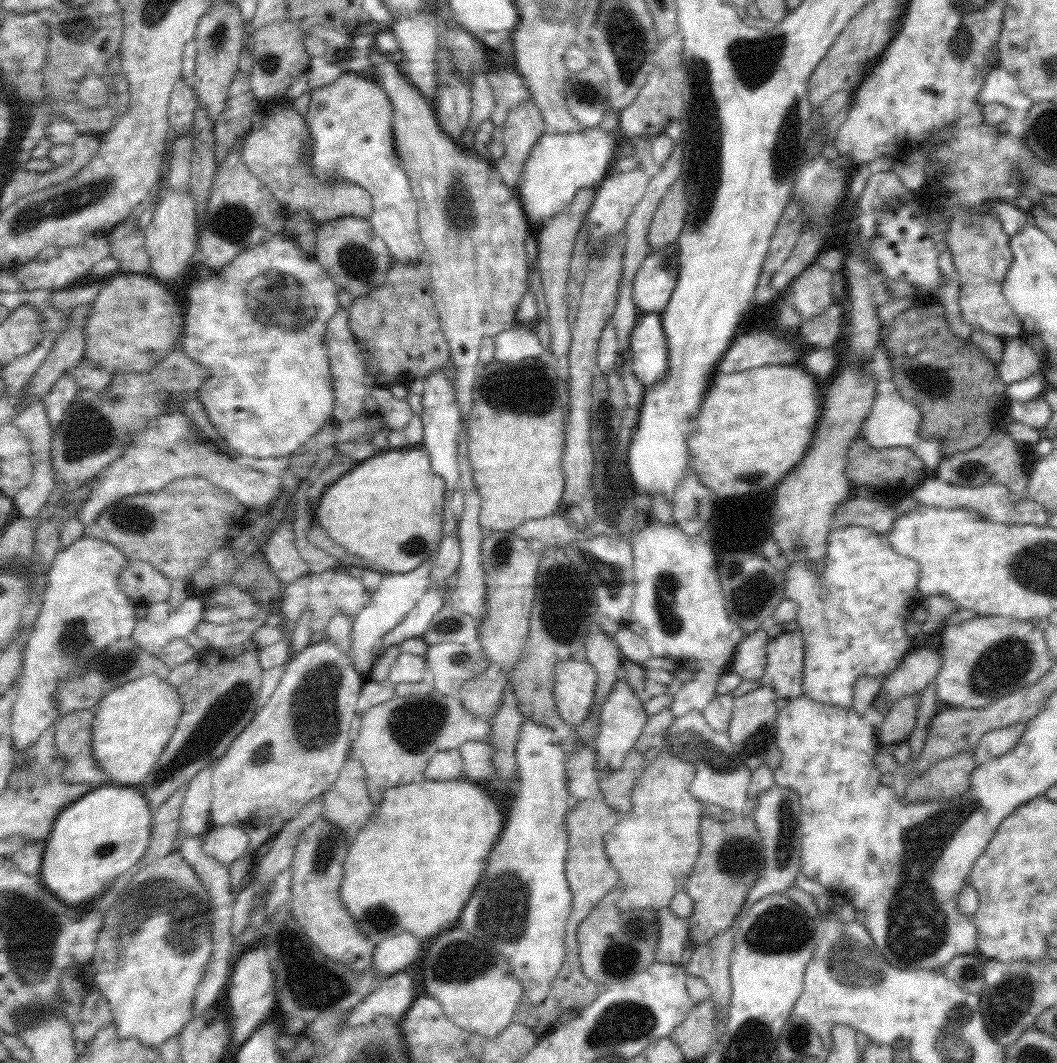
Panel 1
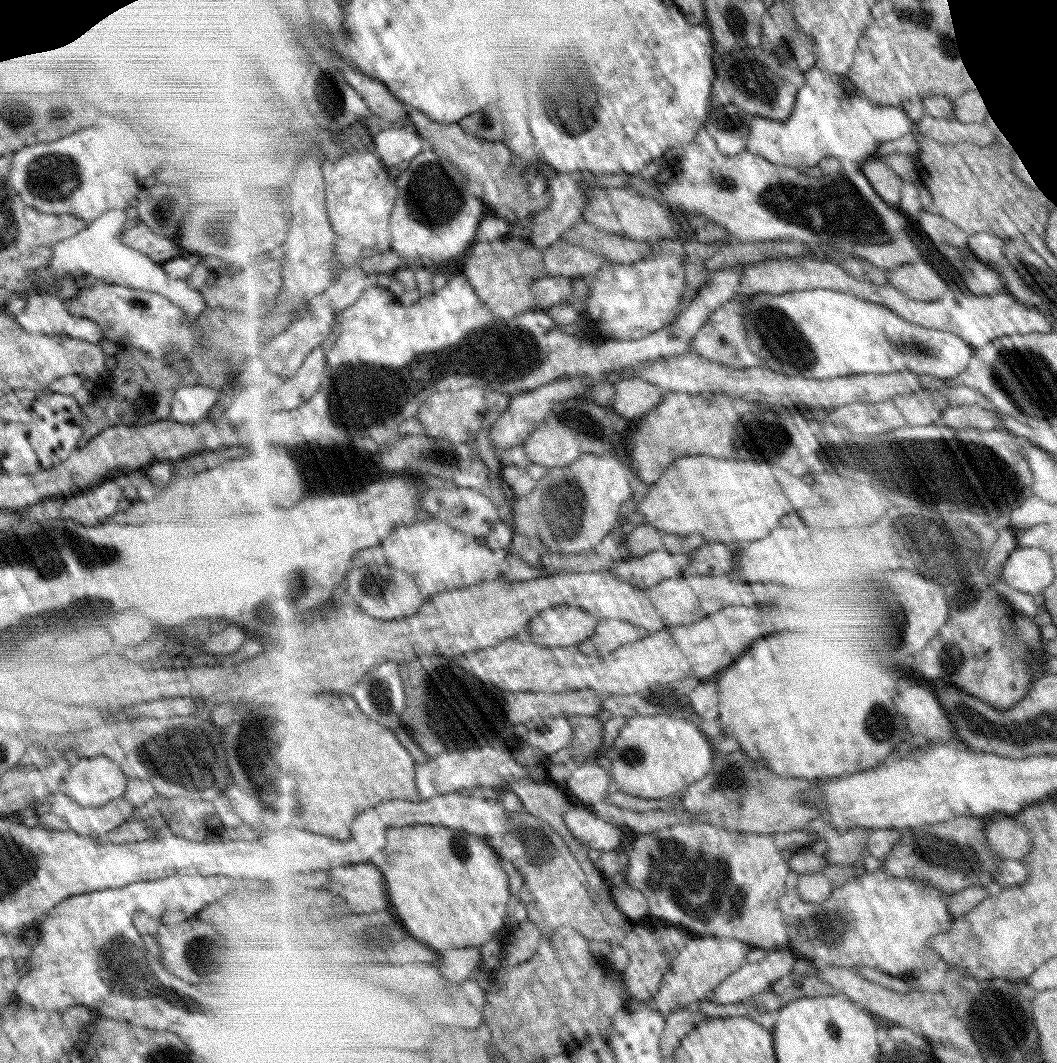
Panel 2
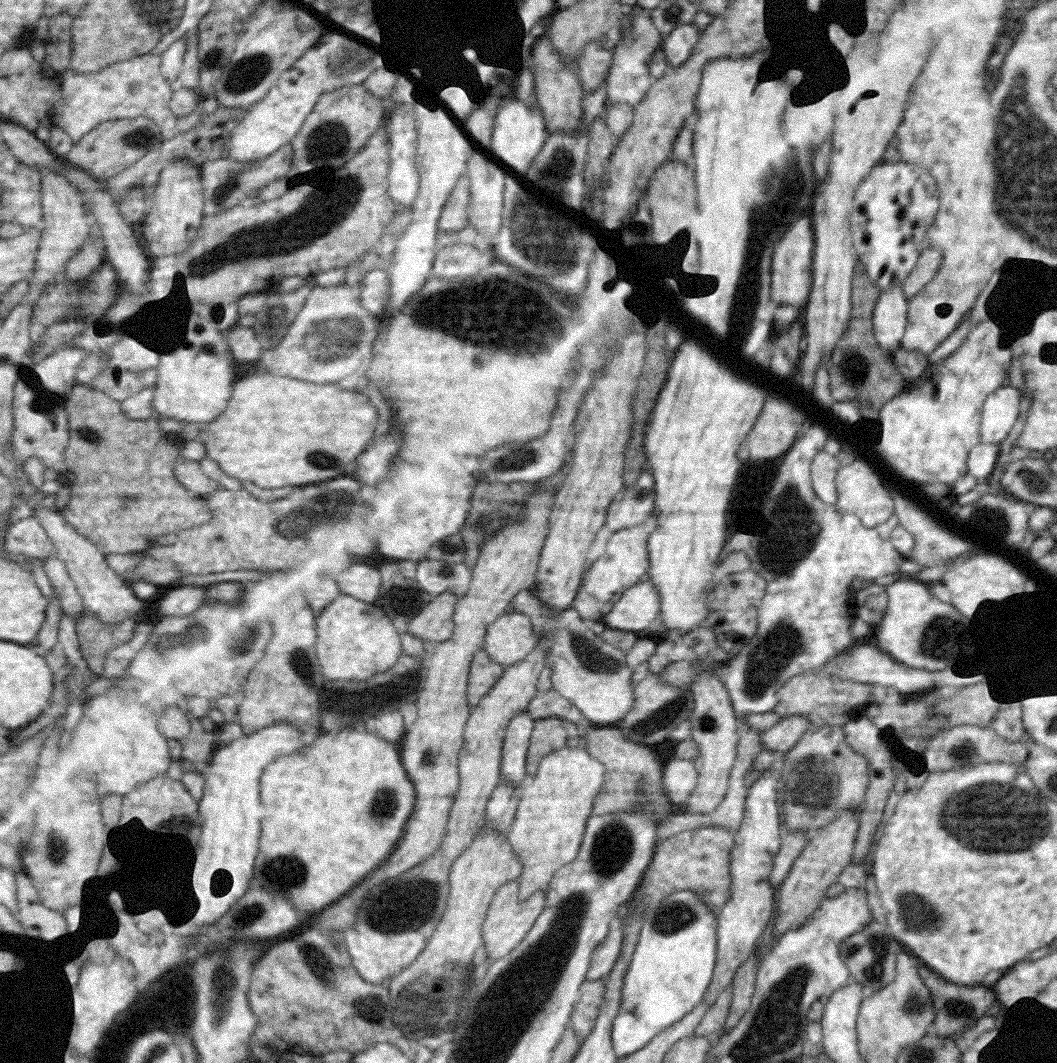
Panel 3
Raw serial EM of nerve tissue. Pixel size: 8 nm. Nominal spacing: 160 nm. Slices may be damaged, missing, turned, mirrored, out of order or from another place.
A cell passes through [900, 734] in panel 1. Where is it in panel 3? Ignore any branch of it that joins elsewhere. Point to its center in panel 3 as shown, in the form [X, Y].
[781, 737]

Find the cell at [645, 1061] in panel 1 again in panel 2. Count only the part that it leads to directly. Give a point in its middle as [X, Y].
[971, 415]

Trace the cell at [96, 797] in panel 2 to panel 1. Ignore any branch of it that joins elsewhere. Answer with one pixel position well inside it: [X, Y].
[562, 165]

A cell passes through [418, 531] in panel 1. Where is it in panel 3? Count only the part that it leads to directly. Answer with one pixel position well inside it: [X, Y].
[285, 434]

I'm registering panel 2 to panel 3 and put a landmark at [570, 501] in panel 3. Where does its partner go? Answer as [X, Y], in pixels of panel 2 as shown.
[407, 652]

